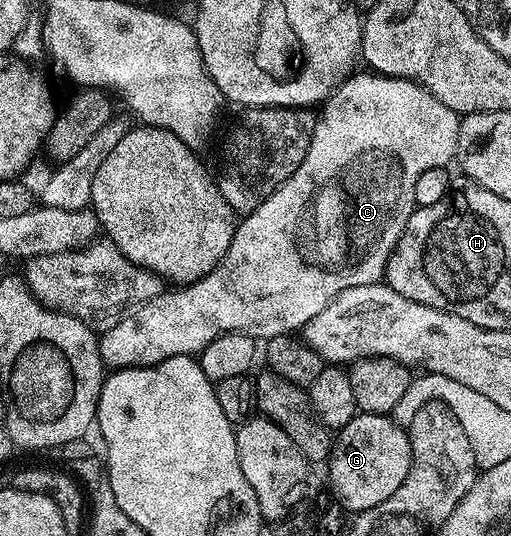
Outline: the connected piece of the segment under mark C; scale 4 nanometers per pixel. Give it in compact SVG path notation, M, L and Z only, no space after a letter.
M379 74L360 75L349 76L348 81L341 88L336 89L327 100L323 101L322 107L319 109L321 112L318 112L316 129L312 132L310 150L306 150L306 158L298 166L298 170L294 170L294 174L290 174L290 178L286 178L286 182L282 182L282 186L278 186L278 190L274 194L270 194L270 198L266 198L266 202L262 202L262 206L258 206L258 210L254 210L249 216L243 217L237 223L236 233L230 242L230 250L226 250L218 267L202 279L172 290L176 292L165 290L147 300L146 303L136 305L127 314L121 316L114 327L106 330L99 337L100 356L109 369L145 368L146 366L154 366L158 362L166 362L166 358L174 358L175 356L195 357L204 348L210 346L216 338L220 335L226 335L228 332L244 332L255 338L296 334L303 329L305 324L308 324L310 318L314 318L314 314L321 312L340 292L350 290L354 286L379 284L385 279L390 254L396 249L398 238L402 238L402 234L406 230L406 222L410 222L412 213L417 209L414 185L425 170L448 168L455 161L458 126L461 117L454 110L450 110L450 106L446 106L441 100L436 99L428 89L421 88L415 80L402 80L398 76Z

